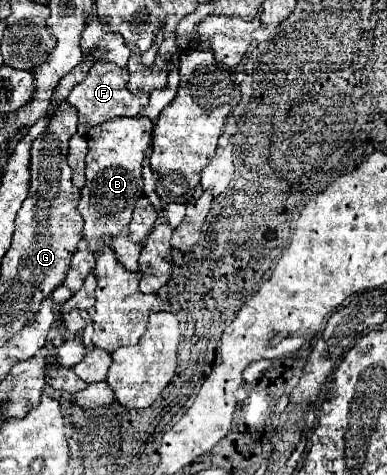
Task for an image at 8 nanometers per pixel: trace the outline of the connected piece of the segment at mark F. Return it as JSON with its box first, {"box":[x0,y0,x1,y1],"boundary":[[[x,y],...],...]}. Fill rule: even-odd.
{"box":[67,49,149,135],"boundary":[[[96,49],[92,54],[96,58],[95,65],[91,65],[85,79],[81,83],[77,83],[67,97],[67,103],[77,107],[77,111],[79,111],[79,131],[77,131],[79,135],[87,135],[89,129],[93,129],[95,125],[105,123],[113,117],[135,117],[149,103],[147,95],[143,95],[143,93],[133,95],[127,89],[127,81],[129,81],[127,67],[117,67],[113,63],[103,61],[102,50]]]}

